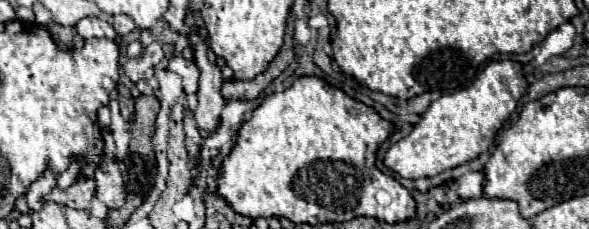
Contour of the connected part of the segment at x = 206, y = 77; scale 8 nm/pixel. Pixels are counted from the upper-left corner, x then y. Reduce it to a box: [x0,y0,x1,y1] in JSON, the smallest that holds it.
[189,33,225,131]

